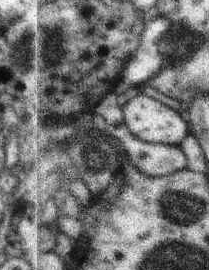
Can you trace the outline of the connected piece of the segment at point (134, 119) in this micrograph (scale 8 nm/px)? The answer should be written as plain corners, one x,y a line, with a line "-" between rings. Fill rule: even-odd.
139,94
131,97
125,108
125,122
134,132
136,137
143,139
145,142
158,142
161,144
172,144
181,146
186,138
192,133
191,124
184,120
180,113
164,105
152,97
145,94

